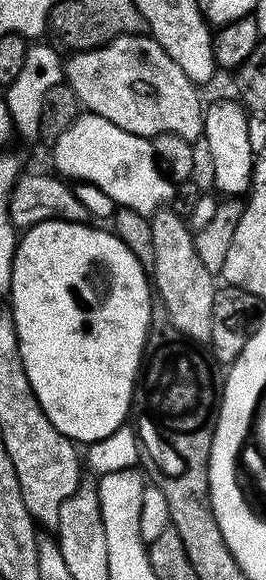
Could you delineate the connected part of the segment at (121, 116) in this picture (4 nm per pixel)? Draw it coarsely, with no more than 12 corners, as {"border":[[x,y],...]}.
{"border":[[149,34],[75,51],[64,82],[133,135],[203,138],[204,102]]}

